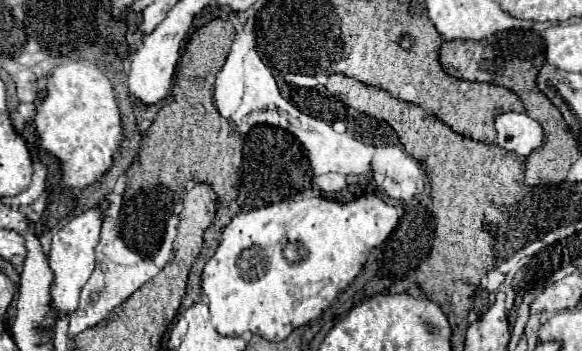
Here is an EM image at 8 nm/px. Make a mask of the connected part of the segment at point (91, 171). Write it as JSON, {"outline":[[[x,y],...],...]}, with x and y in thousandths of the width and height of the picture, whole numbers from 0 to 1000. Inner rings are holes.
{"outline":[[[124,174],[62,219],[58,265],[65,271],[65,311],[55,362],[65,379],[69,419],[100,459],[107,493],[103,533],[113,544],[141,544],[172,521],[213,402],[210,333],[192,231],[165,185]]]}

